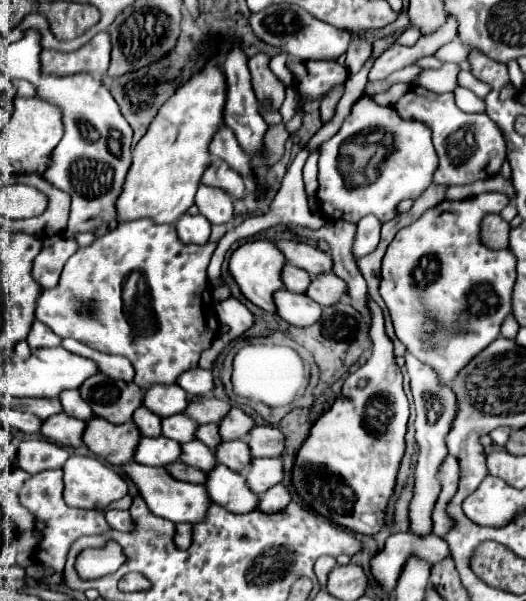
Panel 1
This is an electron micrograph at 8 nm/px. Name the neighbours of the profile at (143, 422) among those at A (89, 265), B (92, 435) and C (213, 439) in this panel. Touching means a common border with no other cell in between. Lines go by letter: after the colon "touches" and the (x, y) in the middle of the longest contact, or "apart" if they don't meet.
A: touches (152, 411)
B: touches (136, 427)
C: apart

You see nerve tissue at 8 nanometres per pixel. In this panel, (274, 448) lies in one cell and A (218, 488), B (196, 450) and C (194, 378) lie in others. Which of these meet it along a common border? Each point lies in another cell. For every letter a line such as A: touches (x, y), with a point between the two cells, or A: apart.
A: apart
B: apart
C: apart

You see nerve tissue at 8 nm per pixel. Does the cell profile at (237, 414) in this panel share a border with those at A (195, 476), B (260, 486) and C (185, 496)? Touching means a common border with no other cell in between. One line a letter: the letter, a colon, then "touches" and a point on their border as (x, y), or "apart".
A: apart
B: apart
C: apart

